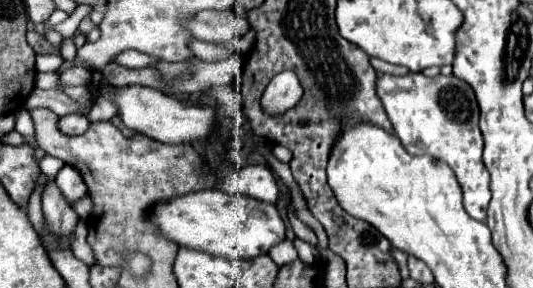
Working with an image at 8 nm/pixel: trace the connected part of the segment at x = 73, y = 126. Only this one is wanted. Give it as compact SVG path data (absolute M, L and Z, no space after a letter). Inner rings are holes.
M69 114L69 116L63 116L59 120L59 130L67 136L79 136L83 134L85 130L89 128L89 120L87 116L79 116L79 114Z

